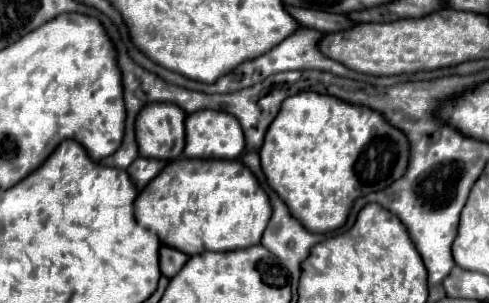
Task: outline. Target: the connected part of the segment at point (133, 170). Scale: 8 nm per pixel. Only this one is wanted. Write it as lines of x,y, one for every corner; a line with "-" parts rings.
138,158
134,160
134,164
130,164
128,174
134,182
134,186
140,190
144,190
144,186
166,166
166,162
162,160
152,160
152,158

